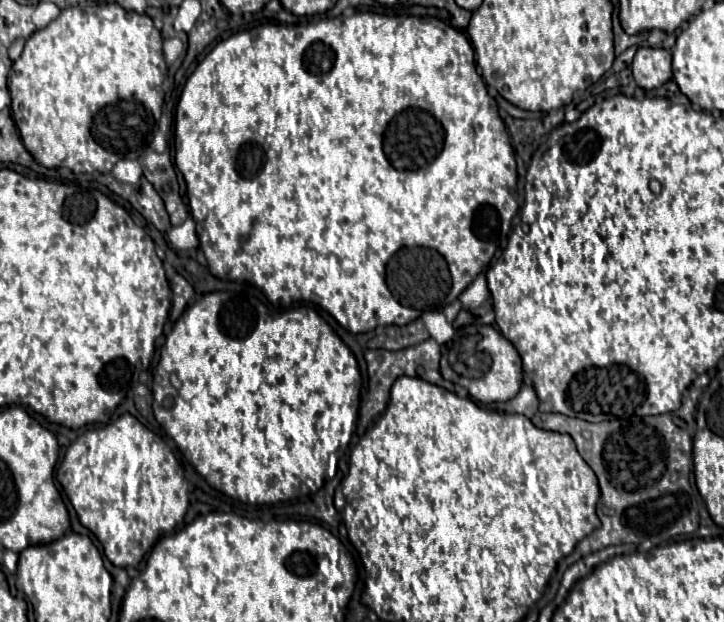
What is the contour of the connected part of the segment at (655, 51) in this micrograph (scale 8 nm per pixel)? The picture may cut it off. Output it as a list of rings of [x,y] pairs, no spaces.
[[[641,46],[631,62],[637,86],[651,90],[671,80],[671,52],[665,48]]]

